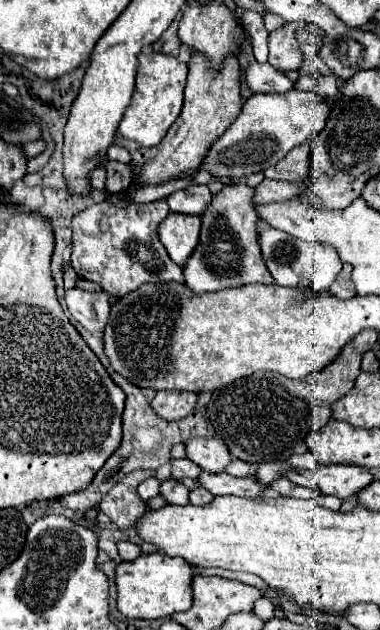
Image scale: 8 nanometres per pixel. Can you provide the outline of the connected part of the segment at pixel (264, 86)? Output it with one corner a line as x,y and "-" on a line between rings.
251,62
245,68
245,80
251,92
255,94
279,94
289,92
293,88
293,82
279,70
273,70
269,64

